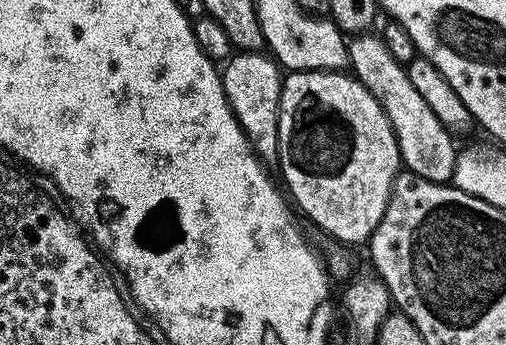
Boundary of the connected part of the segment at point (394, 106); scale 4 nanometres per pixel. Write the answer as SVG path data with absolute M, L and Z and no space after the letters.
M356 34L348 40L348 62L357 80L369 88L374 98L384 108L390 126L396 135L398 150L403 167L413 176L422 180L444 182L452 175L457 153L452 152L453 133L444 127L430 106L422 99L422 94L414 90L414 82L410 82L408 69L399 64L390 54L386 42L379 35Z

